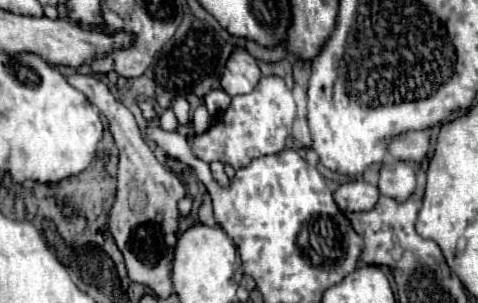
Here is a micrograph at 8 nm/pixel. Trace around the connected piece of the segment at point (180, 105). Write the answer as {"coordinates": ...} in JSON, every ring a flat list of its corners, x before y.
{"coordinates":[[178,96,172,102,172,110,174,110,174,114,176,114,176,118,178,118,178,122,182,126,188,124,188,120,190,120,190,104,188,104,188,100,184,96]]}

